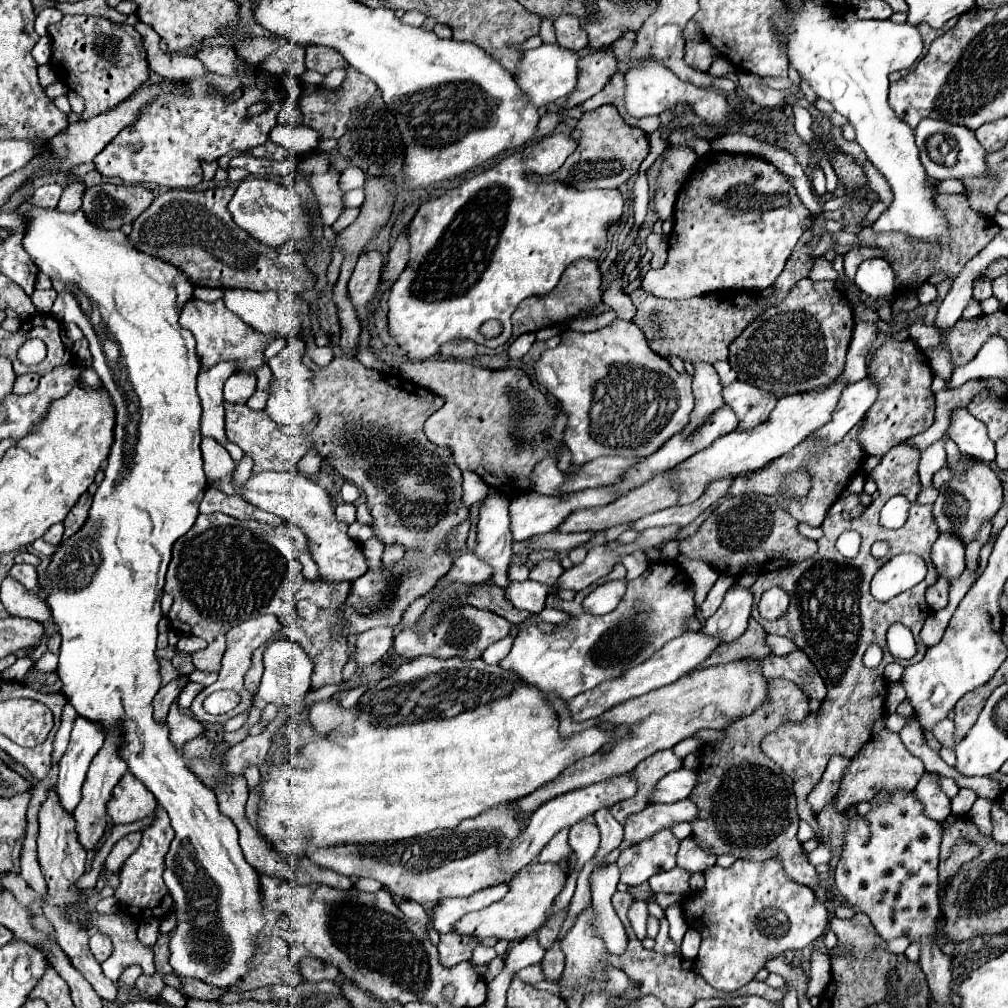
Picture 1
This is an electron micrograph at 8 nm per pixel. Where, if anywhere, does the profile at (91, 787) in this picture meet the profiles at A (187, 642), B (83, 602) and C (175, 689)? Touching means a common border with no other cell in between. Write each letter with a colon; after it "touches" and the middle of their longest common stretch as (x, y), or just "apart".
A: apart
B: touches (120, 756)
C: apart

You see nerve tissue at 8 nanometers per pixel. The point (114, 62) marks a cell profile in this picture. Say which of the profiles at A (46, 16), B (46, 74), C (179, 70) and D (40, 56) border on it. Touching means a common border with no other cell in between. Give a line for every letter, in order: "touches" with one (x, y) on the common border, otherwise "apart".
A: touches (52, 24)
B: touches (55, 71)
C: touches (143, 47)
D: touches (51, 48)

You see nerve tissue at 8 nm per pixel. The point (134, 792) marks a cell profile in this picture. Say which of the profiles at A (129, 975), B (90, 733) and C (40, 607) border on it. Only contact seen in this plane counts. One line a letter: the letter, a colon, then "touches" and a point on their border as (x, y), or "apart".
A: apart
B: apart
C: apart

